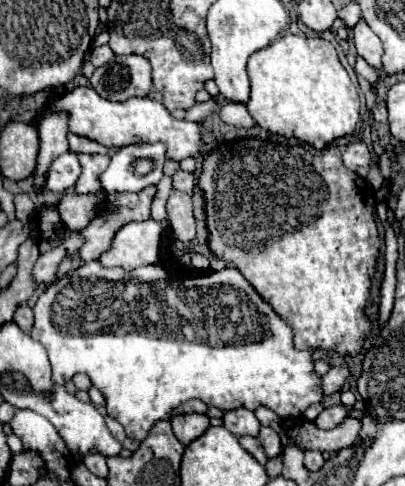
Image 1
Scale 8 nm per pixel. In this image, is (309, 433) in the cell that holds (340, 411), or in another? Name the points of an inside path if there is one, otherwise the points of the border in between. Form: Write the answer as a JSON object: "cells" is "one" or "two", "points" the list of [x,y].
{"cells":"two","points":[[314,421],[318,428],[331,430],[344,422],[347,417]]}

